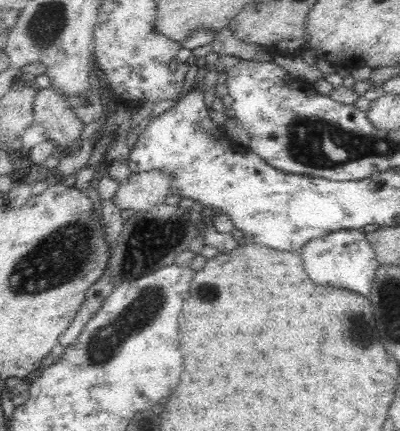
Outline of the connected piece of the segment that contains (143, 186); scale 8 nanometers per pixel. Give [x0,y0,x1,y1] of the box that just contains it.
[112,170,172,211]

